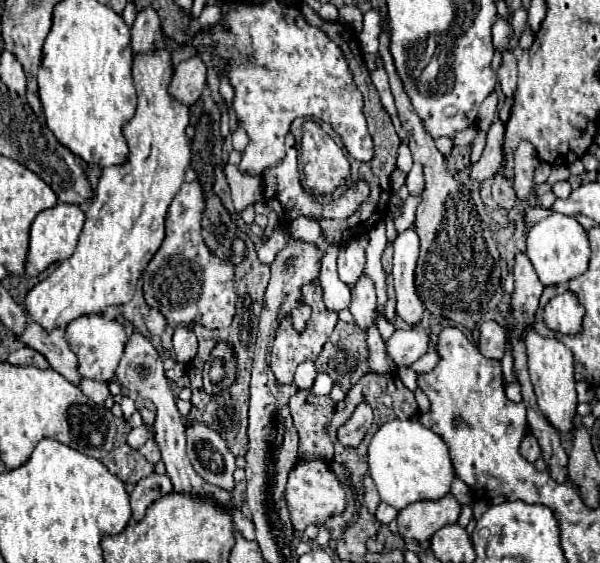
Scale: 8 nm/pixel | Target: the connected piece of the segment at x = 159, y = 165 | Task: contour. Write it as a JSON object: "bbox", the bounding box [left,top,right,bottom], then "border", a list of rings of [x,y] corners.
{"bbox":[26,49,190,331],"border":[[[160,49],[134,57],[134,87],[138,93],[138,109],[134,117],[124,125],[124,137],[128,143],[128,157],[122,165],[112,165],[102,169],[102,177],[96,189],[96,199],[86,209],[86,223],[72,257],[62,261],[48,279],[40,281],[26,295],[26,309],[32,321],[40,323],[46,331],[54,327],[64,327],[72,319],[102,313],[108,305],[124,305],[132,299],[136,281],[150,263],[152,255],[164,241],[164,219],[166,211],[184,183],[184,171],[190,165],[190,139],[184,129],[188,125],[188,107],[178,103],[168,95],[168,83],[172,79],[170,51]]]}

